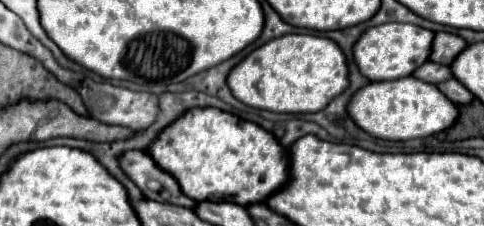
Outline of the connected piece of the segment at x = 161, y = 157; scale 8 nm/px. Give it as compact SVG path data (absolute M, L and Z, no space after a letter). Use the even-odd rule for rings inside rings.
M189 108L183 116L179 116L165 130L161 130L155 142L151 142L145 152L163 172L171 174L183 194L195 202L221 200L249 206L251 202L265 202L275 190L279 190L287 182L287 154L285 148L277 144L275 136L261 126L241 120L219 108Z

